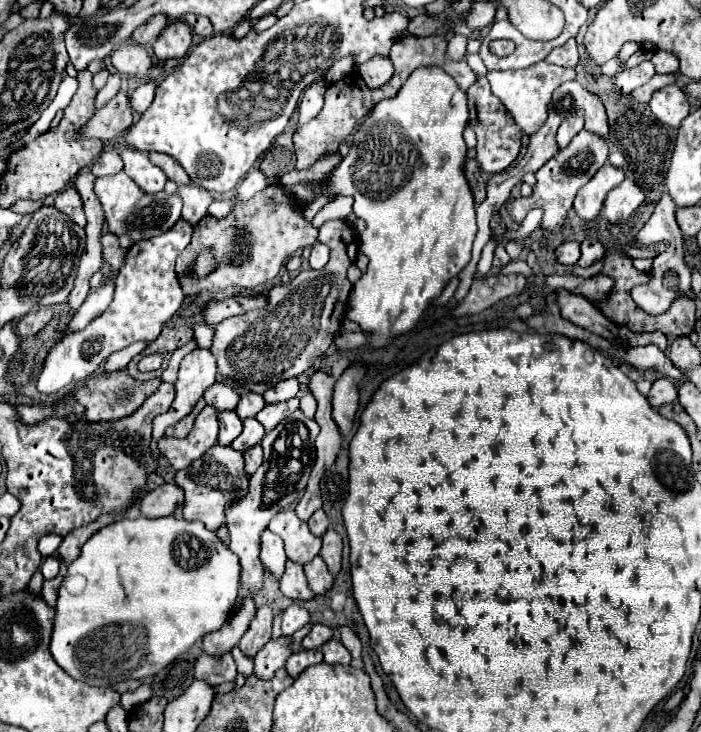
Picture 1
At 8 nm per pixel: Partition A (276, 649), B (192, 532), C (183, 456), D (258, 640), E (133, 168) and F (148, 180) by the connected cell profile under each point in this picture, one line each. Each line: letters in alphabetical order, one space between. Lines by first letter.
A
B
C
D
E F

